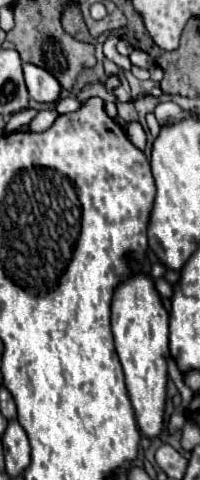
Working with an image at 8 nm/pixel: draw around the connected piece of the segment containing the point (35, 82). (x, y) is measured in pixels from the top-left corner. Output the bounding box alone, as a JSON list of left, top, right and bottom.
[23,64,61,104]

